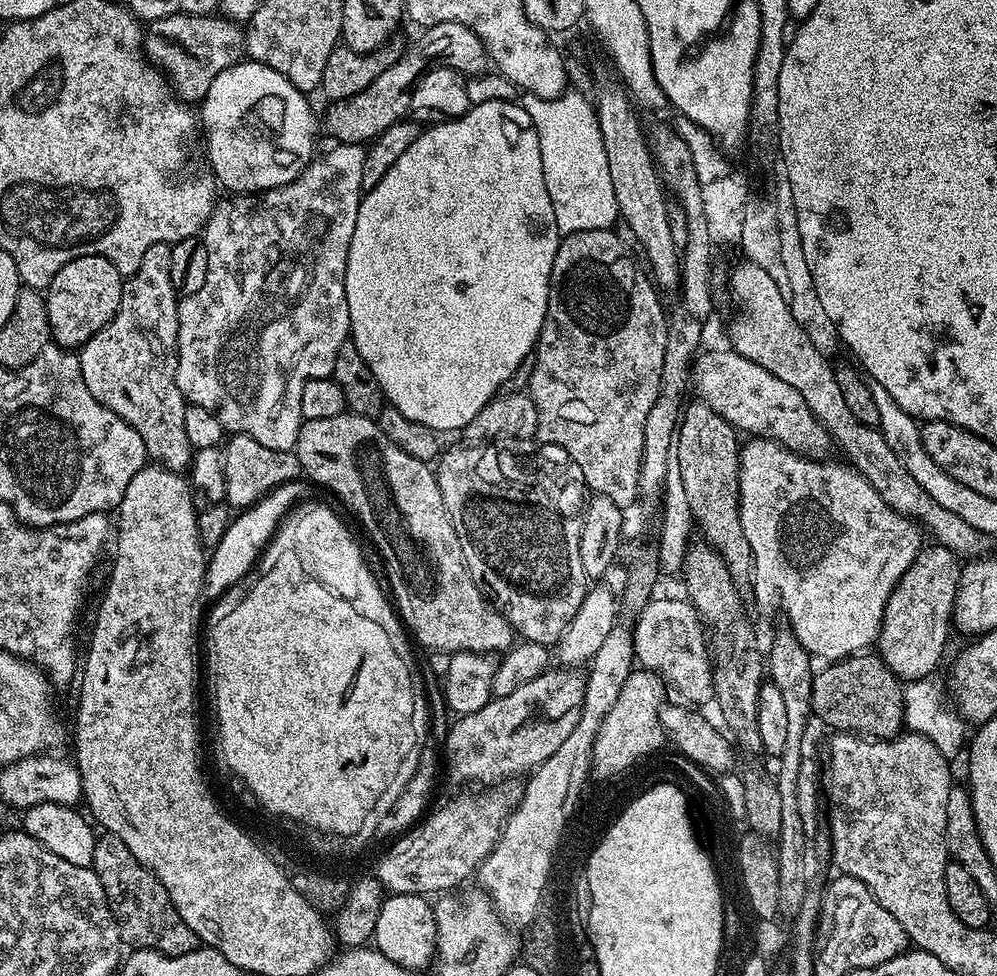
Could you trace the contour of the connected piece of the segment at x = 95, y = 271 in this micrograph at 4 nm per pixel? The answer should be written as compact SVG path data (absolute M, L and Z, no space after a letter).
M83 256L66 262L66 266L62 266L58 274L54 274L46 289L46 314L50 318L52 340L62 348L76 350L87 340L94 338L94 334L102 331L119 310L124 281L125 277L121 276L120 271L104 256Z

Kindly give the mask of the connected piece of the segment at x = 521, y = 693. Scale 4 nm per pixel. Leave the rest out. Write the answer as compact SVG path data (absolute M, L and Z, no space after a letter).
M545 670L538 678L526 682L526 686L514 690L514 694L495 697L474 714L453 719L452 729L448 732L448 768L454 779L488 780L491 776L508 776L511 772L531 773L547 762L566 738L570 738L570 730L578 726L586 680L576 670L552 671Z

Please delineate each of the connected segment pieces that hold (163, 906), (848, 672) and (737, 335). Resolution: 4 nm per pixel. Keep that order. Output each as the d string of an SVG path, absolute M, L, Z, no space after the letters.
M111 834L97 835L91 868L98 874L102 890L106 890L106 902L116 920L120 939L129 949L149 948L164 956L181 956L201 947L194 930L182 922L174 902L170 902L166 886L162 886L156 875L149 868L142 867L138 858L126 850L126 842L122 842L122 838Z
M857 654L828 662L812 678L812 716L836 728L840 734L855 734L873 740L901 735L904 722L902 682L876 654Z
M749 262L741 263L736 268L736 288L740 291L740 317L732 324L731 347L734 351L739 356L746 357L750 362L770 370L770 374L782 378L782 382L794 386L794 390L798 390L798 394L802 394L802 398L806 398L806 406L810 406L810 410L816 415L818 422L822 422L828 435L837 445L841 444L844 447L845 452L849 455L849 458L846 458L847 463L868 479L870 486L874 486L874 490L878 490L878 498L882 498L882 502L886 502L886 506L890 506L890 510L894 510L899 516L907 516L909 520L919 524L927 535L929 532L936 539L933 541L939 547L949 548L958 558L979 557L981 555L981 534L974 530L974 526L970 526L970 522L962 522L962 518L958 518L958 514L950 514L950 510L942 510L942 506L938 506L938 502L934 502L934 498L930 498L930 494L926 494L926 490L922 490L922 486L918 486L918 482L914 482L914 478L910 478L910 474L906 474L906 466L902 466L902 462L898 462L894 450L890 450L890 446L879 428L870 428L862 422L858 422L854 418L854 414L850 414L850 409L842 398L842 386L838 386L836 381L833 365L828 365L827 358L812 345L812 340L804 333L803 326L796 324L796 316L791 312L793 309L782 300L782 295L778 292L774 280L766 274L762 267Z

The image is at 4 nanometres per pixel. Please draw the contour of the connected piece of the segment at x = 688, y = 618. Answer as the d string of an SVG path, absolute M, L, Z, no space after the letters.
M653 598L640 609L635 617L636 626L631 629L633 650L639 667L659 674L696 706L713 699L712 661L710 644L704 641L705 625L687 599L659 600Z

